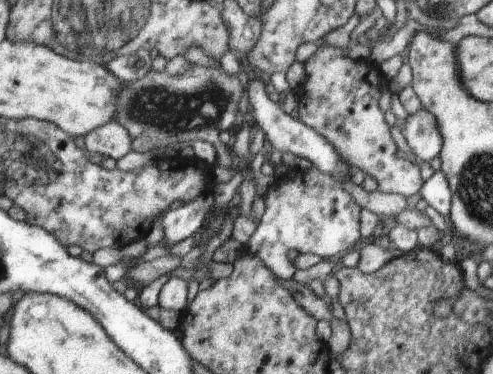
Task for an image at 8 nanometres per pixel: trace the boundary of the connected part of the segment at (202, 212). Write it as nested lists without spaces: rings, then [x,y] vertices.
[[[211,195],[198,196],[185,206],[179,206],[165,213],[161,226],[163,229],[162,240],[166,245],[180,243],[199,229],[212,202]]]

